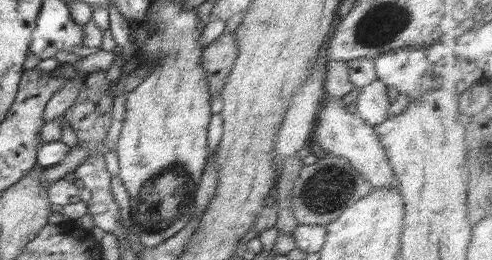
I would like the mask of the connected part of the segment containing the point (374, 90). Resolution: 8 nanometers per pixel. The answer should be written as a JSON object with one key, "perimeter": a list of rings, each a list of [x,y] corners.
{"perimeter":[[[378,79],[361,88],[356,98],[356,111],[358,115],[372,126],[380,125],[389,118],[388,85]]]}

